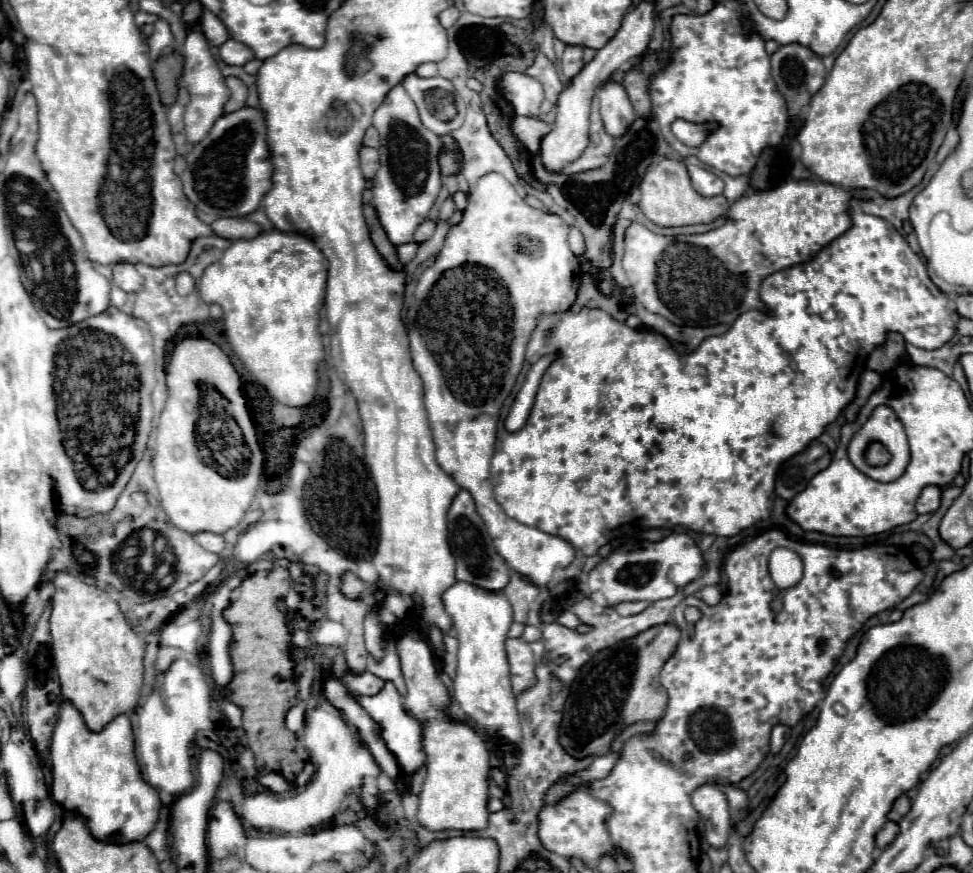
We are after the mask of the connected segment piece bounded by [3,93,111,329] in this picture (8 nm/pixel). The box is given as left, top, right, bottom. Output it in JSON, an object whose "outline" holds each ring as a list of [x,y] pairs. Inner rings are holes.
{"outline":[[[27,93],[19,107],[19,127],[11,137],[11,155],[7,157],[3,169],[5,211],[13,233],[13,249],[17,249],[21,281],[43,321],[51,329],[59,329],[103,313],[109,307],[111,285],[101,273],[95,271],[85,253],[83,237],[77,233],[63,207],[59,205],[57,193],[49,185],[41,163],[37,161],[35,143],[37,101],[31,93]]]}

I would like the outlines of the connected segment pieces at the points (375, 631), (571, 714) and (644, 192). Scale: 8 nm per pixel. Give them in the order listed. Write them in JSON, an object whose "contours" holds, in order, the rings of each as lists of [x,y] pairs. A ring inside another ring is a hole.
{"contours":[[[[373,609],[365,619],[365,643],[367,651],[377,659],[383,657],[383,637],[385,629],[379,623],[375,623],[375,609]]],[[[669,623],[647,629],[629,641],[597,653],[597,657],[593,657],[593,661],[589,661],[571,683],[571,693],[559,727],[561,747],[575,759],[607,755],[621,729],[639,721],[657,723],[667,707],[667,693],[661,689],[659,673],[677,649],[677,643],[679,629]]],[[[661,159],[661,161],[657,161],[649,167],[649,171],[646,171],[640,185],[633,187],[626,197],[618,215],[619,219],[635,220],[633,199],[637,200],[637,197],[640,197],[638,206],[643,211],[643,215],[651,223],[661,225],[661,227],[713,223],[715,219],[719,219],[721,215],[725,215],[729,211],[729,203],[727,203],[725,197],[701,197],[693,189],[693,185],[689,181],[689,175],[685,173],[685,165],[681,161],[673,161],[673,159]]]]}

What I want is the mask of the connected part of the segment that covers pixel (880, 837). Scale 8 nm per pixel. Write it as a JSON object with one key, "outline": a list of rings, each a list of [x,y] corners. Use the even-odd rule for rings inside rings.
{"outline":[[[887,821],[885,823],[885,827],[877,833],[877,839],[875,839],[875,843],[877,843],[877,847],[879,849],[885,849],[895,837],[899,835],[899,825],[895,823],[895,821]]]}

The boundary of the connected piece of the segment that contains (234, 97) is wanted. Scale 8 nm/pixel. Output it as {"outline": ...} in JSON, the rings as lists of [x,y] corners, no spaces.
{"outline":[[[227,77],[225,83],[231,91],[231,99],[225,105],[225,113],[233,113],[237,109],[243,109],[245,101],[247,101],[247,87],[243,85],[243,81],[239,81],[237,77]]]}

